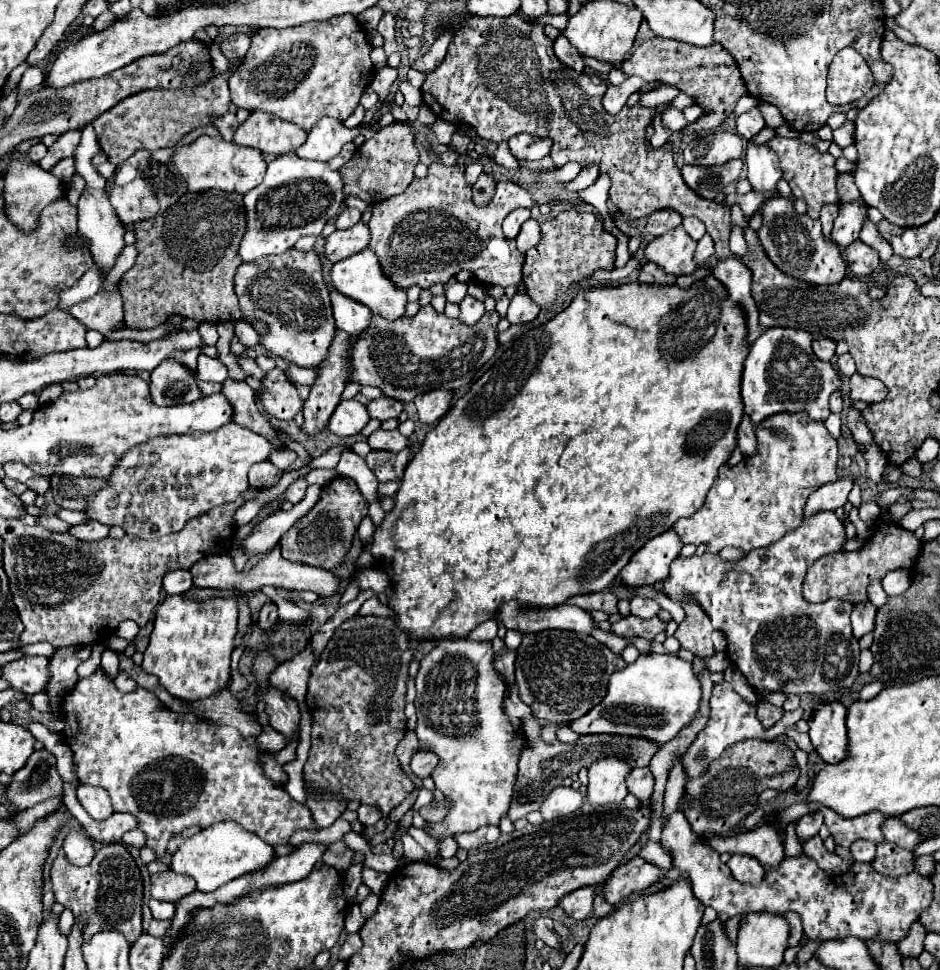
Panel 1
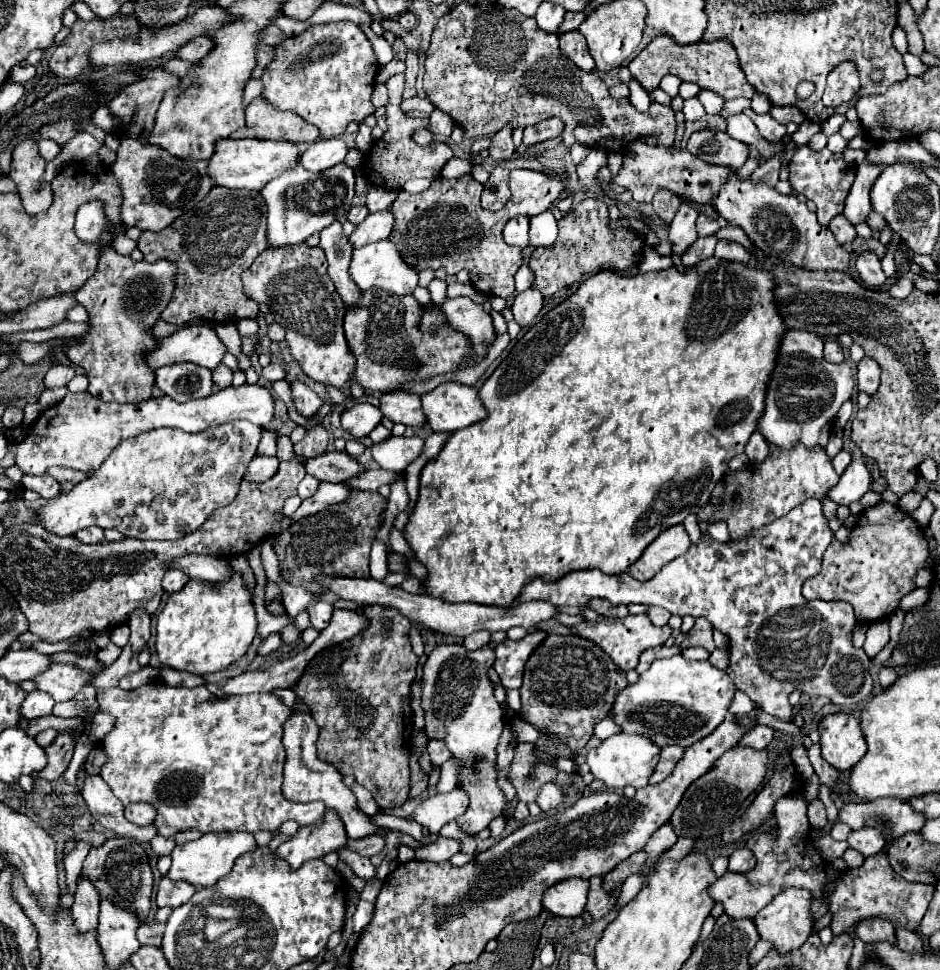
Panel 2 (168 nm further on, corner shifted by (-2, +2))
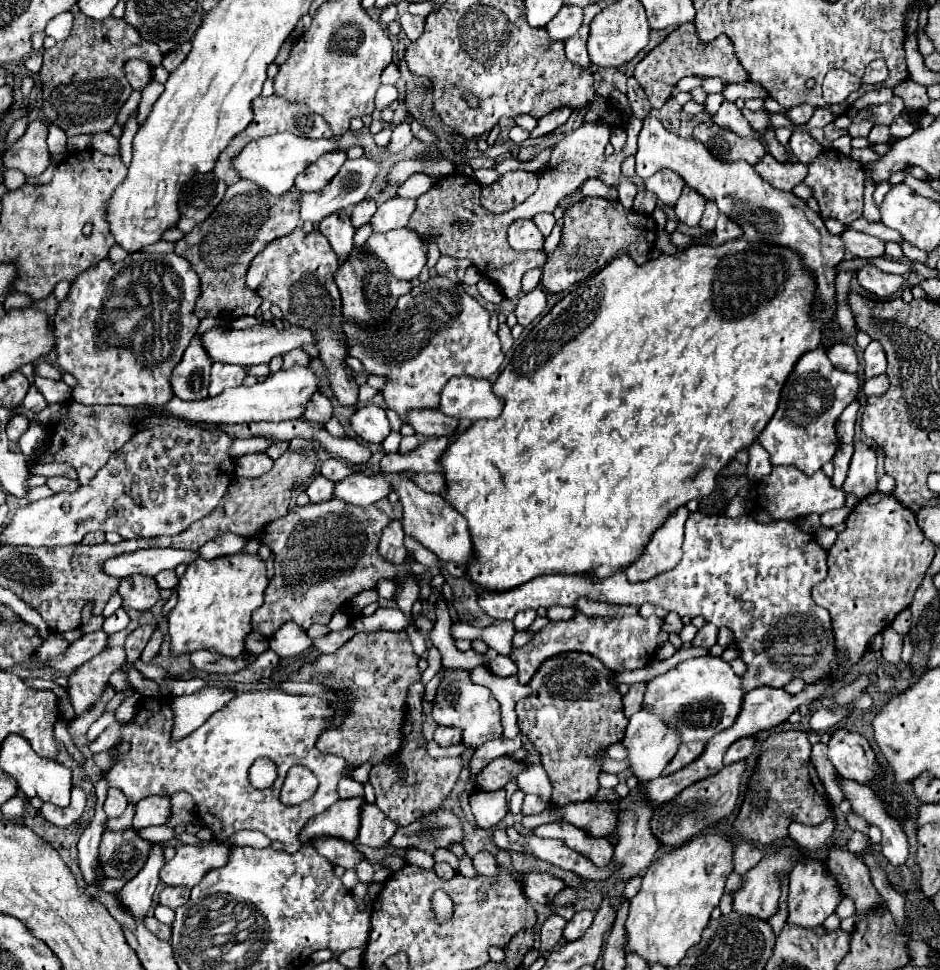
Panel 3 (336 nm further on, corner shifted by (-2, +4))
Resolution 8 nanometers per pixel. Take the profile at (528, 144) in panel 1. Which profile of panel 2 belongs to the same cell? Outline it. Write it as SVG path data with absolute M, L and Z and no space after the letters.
M551 117L549 121L541 121L541 123L533 125L533 127L525 127L523 143L525 145L535 145L535 143L541 143L541 141L547 141L547 139L553 139L553 137L559 137L563 127L565 125L561 125L561 119L559 117Z

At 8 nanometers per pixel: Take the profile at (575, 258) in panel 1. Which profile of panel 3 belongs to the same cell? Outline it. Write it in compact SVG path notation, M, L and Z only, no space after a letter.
M585 197L565 211L561 233L561 245L547 255L541 275L541 283L551 293L565 291L569 285L601 271L609 261L621 255L629 255L637 265L643 265L655 243L655 219L627 211L619 203L601 197Z

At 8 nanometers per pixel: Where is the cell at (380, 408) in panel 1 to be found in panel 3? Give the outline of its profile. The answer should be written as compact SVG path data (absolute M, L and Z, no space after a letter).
M411 409L405 415L407 423L415 429L415 433L425 437L443 437L451 435L457 427L457 419L449 419L447 415L441 415L437 409Z

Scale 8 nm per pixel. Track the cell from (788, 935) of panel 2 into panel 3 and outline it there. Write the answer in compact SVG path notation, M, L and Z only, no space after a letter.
M809 859L807 863L797 863L793 871L789 873L789 915L787 915L787 925L803 927L803 929L815 929L819 927L839 905L843 895L839 893L837 881L831 873L825 871L819 859Z

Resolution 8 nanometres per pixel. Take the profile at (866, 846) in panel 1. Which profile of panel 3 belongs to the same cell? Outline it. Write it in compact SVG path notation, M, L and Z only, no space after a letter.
M853 831L853 835L851 835L849 841L847 841L847 847L849 847L849 851L853 851L853 853L865 851L867 845L869 845L869 839L867 839L865 835L861 835L861 831Z

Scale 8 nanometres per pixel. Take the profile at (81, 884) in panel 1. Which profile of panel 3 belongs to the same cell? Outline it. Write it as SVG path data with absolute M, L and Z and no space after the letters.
M135 829L105 831L99 843L99 863L105 877L133 879L147 863L151 843L141 839Z

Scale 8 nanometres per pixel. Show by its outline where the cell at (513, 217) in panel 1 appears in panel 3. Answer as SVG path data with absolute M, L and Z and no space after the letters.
M517 219L509 227L509 245L517 251L543 249L543 235L531 219Z

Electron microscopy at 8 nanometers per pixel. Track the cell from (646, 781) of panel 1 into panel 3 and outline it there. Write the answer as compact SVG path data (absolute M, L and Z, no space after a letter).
M687 743L687 745L681 745L679 751L677 751L677 755L675 755L675 757L669 761L669 765L665 767L663 775L671 775L671 773L675 773L677 769L689 765L689 763L703 751L703 745L705 745L705 743Z

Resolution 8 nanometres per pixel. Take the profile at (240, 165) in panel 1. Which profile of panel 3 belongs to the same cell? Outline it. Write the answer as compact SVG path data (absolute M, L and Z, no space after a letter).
M275 133L269 137L261 137L257 141L251 141L249 145L245 145L241 149L241 153L237 157L233 157L231 165L233 169L239 173L241 179L253 181L259 187L271 191L273 195L283 195L293 187L295 177L305 171L305 167L309 163L313 163L319 155L323 155L325 151L333 151L337 149L337 143L333 139L303 139L291 133Z

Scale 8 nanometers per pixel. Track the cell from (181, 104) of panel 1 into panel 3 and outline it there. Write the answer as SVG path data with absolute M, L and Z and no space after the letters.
M139 59L125 63L125 73L127 73L127 81L131 83L133 91L143 91L147 83L151 81L151 65Z

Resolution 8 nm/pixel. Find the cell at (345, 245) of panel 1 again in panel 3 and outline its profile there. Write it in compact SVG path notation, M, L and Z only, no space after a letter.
M401 197L387 199L371 217L369 225L373 233L385 233L391 229L405 227L409 221L409 215L413 213L413 207L415 207L413 199L401 199Z

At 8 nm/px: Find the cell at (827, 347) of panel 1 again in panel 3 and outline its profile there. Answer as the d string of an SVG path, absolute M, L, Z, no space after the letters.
M835 343L827 349L827 357L829 361L841 369L841 371L847 371L847 373L857 373L859 369L859 361L857 361L857 353L851 345L847 343Z

